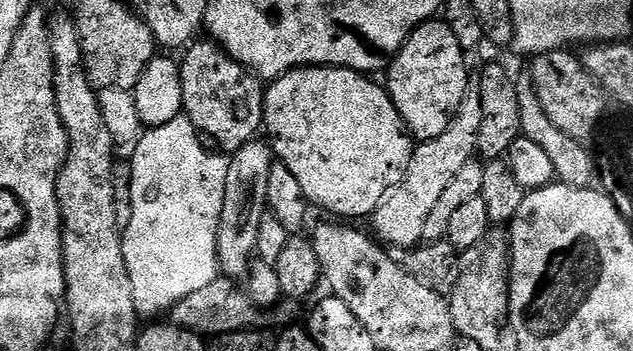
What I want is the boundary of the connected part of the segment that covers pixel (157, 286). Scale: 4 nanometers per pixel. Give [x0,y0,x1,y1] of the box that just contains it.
[121,115,229,319]

